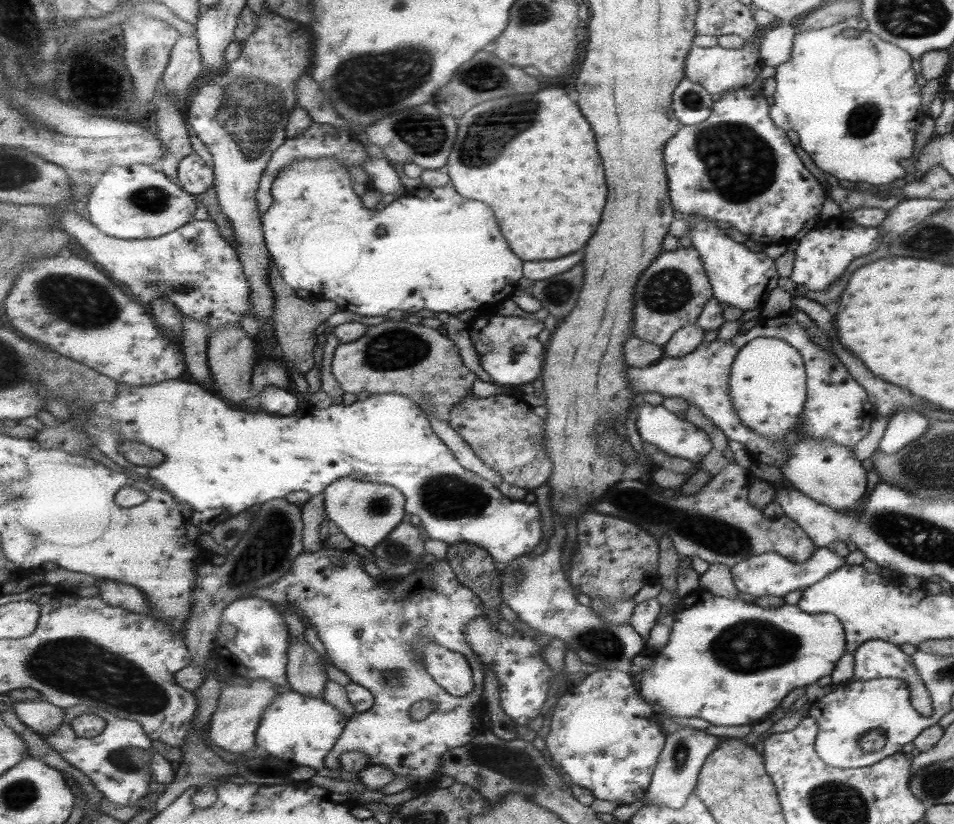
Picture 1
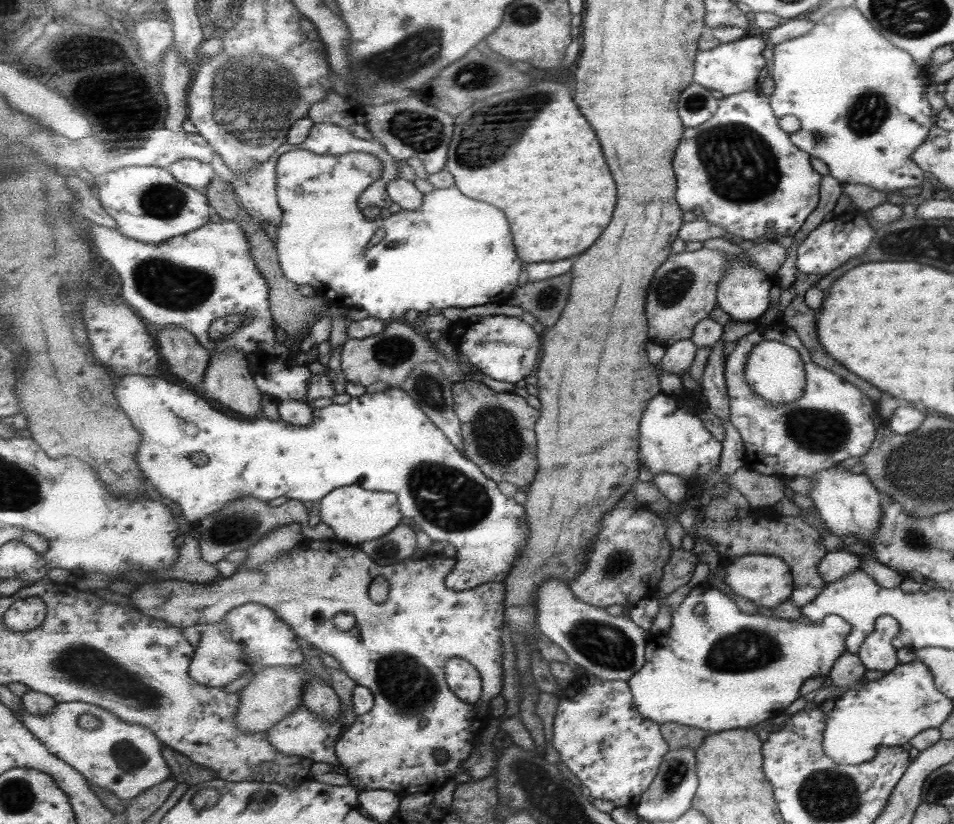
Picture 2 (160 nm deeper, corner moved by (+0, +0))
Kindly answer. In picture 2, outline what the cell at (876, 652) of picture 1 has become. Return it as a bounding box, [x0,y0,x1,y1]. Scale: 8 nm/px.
[856,615,898,672]

